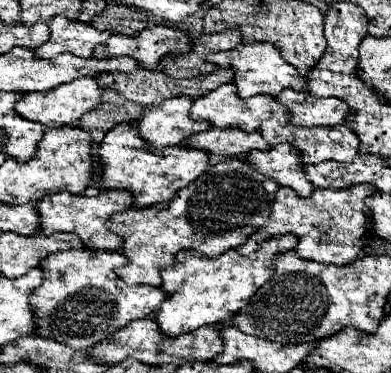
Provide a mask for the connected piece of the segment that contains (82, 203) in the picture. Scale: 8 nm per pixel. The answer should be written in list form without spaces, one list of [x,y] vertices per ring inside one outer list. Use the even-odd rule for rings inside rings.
[[[101,190],[97,196],[77,196],[71,192],[57,192],[47,198],[43,198],[37,208],[41,212],[41,232],[53,234],[53,232],[77,232],[77,236],[85,242],[87,248],[97,250],[119,250],[121,248],[121,236],[113,234],[107,228],[107,222],[113,214],[127,210],[133,206],[133,194],[127,190]]]

